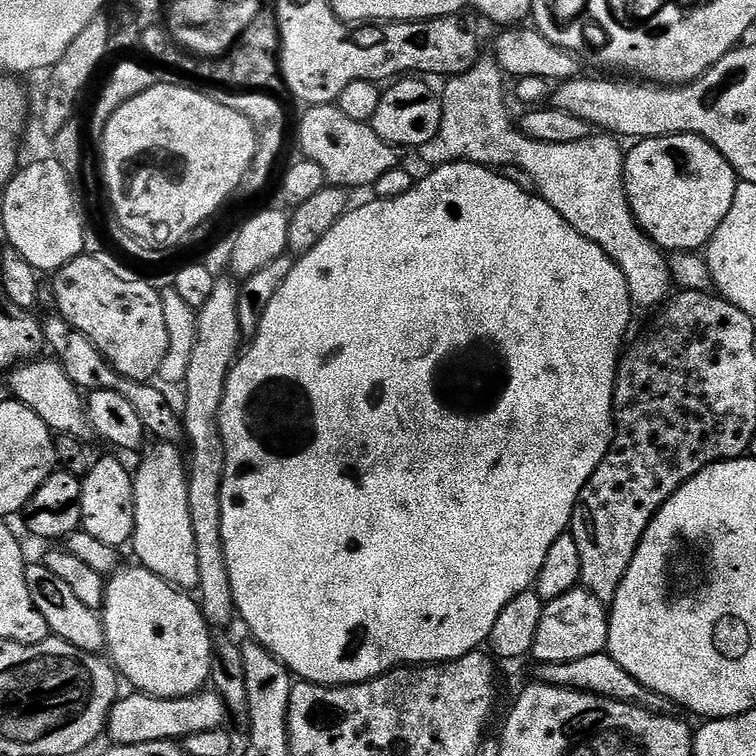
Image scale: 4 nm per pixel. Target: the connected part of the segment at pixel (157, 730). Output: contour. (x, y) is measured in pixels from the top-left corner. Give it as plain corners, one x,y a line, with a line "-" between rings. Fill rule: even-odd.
201,690
194,696
183,696
177,700
163,700
157,696
143,694
131,695
121,695
108,715
106,736
107,739
112,739
113,745
141,744
159,740
180,742
192,734
223,729
224,719
229,719
230,716
224,699
214,690

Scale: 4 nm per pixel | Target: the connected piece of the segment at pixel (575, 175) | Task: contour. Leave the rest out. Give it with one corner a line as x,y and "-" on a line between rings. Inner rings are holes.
481,58
469,72
453,76
442,91
442,126
430,142
418,149
418,156
432,168
441,168
444,164
483,164
493,170
521,168
532,179
531,187
539,196
578,234
585,236
590,242
598,245
609,259
620,268
628,293
632,295
632,303
637,309
661,307
673,295
672,266
669,257
657,248
632,217
632,207
628,205
628,195
624,189
624,157
625,149
620,149
621,141
607,134
591,134
578,142
551,144
550,142
534,142
512,121
508,108
504,105
504,83
506,77
496,65
495,59

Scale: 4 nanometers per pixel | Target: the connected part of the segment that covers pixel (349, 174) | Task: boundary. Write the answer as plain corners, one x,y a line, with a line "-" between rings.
317,104
303,109
304,117
300,120
300,148
303,159
310,162
318,162
322,166
322,174
329,185
345,190
352,188
371,189
386,174
386,170
394,170
401,163
401,153
395,144
388,144
373,130
371,123
363,124
354,122
347,114
342,114
342,110
330,104

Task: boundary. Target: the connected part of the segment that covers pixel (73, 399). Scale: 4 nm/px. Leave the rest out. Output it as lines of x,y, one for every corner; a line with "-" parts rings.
37,358
11,369
9,376
12,377
8,380
9,386
12,387
11,395
30,410
34,410
34,414
38,414
38,418
42,418
42,422
46,422
46,426
52,429
53,433
88,440
93,431
88,423
85,397
66,376
62,365
55,359
44,359

